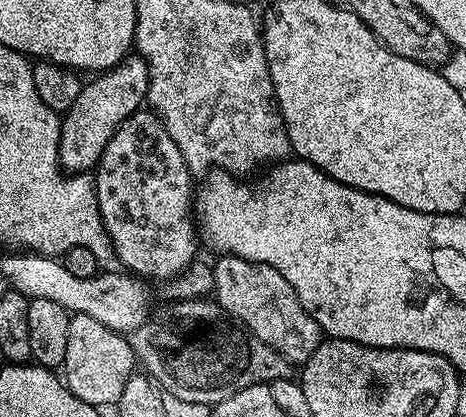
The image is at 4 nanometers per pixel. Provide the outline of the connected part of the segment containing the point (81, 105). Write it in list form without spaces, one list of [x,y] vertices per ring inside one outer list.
[[[131,53],[115,67],[95,74],[87,80],[76,97],[75,104],[63,114],[60,135],[60,159],[69,174],[93,170],[116,129],[132,113],[141,110],[147,100],[150,74],[141,55]]]

